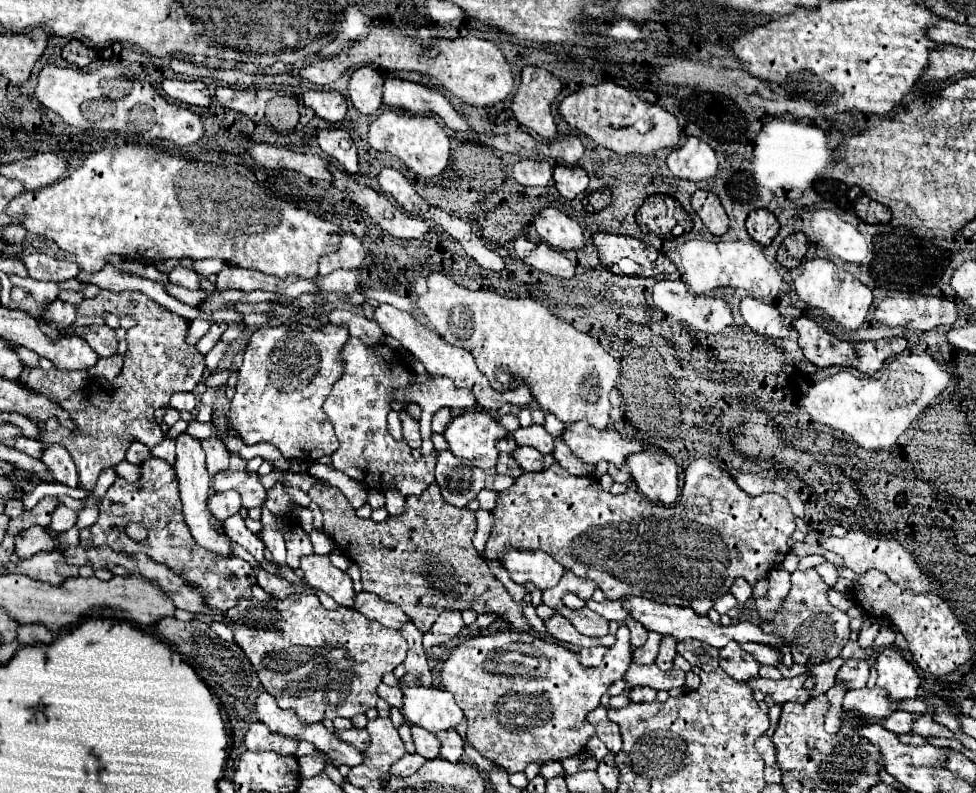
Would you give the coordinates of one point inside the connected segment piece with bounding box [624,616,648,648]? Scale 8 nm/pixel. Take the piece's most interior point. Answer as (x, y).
(638, 633)

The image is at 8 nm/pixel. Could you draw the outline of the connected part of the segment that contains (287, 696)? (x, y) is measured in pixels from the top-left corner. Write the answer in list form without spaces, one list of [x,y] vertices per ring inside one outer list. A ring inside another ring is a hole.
[[[258,584],[252,586],[252,594],[254,594],[252,598],[244,598],[244,600],[238,602],[238,606],[234,606],[234,608],[228,610],[228,614],[236,614],[236,618],[240,618],[240,622],[244,622],[244,626],[230,626],[230,628],[232,628],[234,636],[236,636],[238,646],[244,650],[244,654],[248,656],[248,660],[252,662],[252,666],[258,670],[258,678],[260,678],[264,690],[268,694],[272,694],[282,708],[296,710],[296,714],[300,714],[300,720],[302,722],[322,722],[324,718],[334,720],[338,716],[342,716],[342,718],[354,718],[356,714],[364,714],[368,708],[374,708],[376,706],[376,700],[378,700],[376,686],[382,682],[384,672],[394,670],[406,658],[406,642],[404,642],[404,638],[402,638],[402,634],[398,630],[388,630],[386,626],[380,626],[380,622],[368,620],[358,610],[348,610],[348,608],[342,608],[342,606],[338,610],[326,610],[318,602],[318,596],[316,594],[292,594],[286,600],[276,600],[276,598],[268,596]]]

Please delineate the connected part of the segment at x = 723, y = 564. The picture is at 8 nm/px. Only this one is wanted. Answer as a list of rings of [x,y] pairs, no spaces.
[[[694,460],[694,482],[692,510],[686,510],[682,504],[666,508],[646,502],[636,486],[630,486],[626,494],[610,494],[602,490],[596,478],[572,476],[560,464],[546,468],[542,474],[524,472],[508,490],[496,496],[496,508],[492,510],[494,528],[484,556],[498,560],[504,546],[542,550],[576,576],[592,578],[608,600],[642,596],[660,604],[690,606],[696,614],[706,616],[714,600],[730,590],[736,576],[744,576],[754,586],[772,566],[784,560],[788,552],[786,540],[796,530],[796,524],[786,498],[780,494],[762,494],[756,498],[744,494],[734,478],[712,460]]]

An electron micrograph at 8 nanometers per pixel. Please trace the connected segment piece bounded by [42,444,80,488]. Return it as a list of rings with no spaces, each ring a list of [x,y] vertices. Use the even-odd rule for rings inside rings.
[[[52,444],[50,448],[46,448],[42,462],[46,464],[46,468],[52,472],[56,482],[62,482],[70,488],[78,488],[78,474],[76,474],[76,466],[68,454],[68,450],[64,450],[60,444]]]

